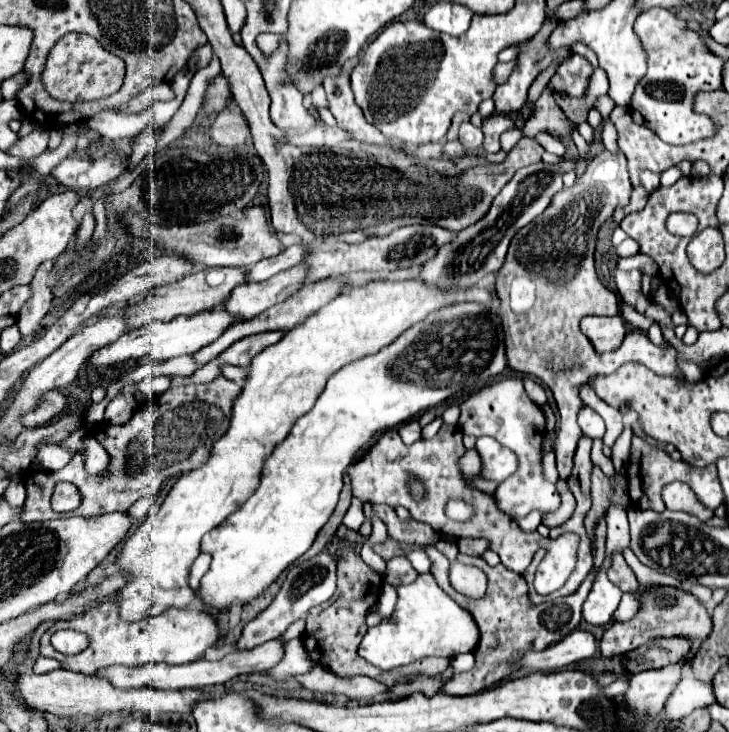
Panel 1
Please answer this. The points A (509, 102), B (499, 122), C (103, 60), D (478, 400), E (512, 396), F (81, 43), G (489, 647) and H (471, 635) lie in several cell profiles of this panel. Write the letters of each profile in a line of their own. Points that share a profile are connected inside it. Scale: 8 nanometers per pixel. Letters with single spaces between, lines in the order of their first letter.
A
B
C F
D E
G
H

